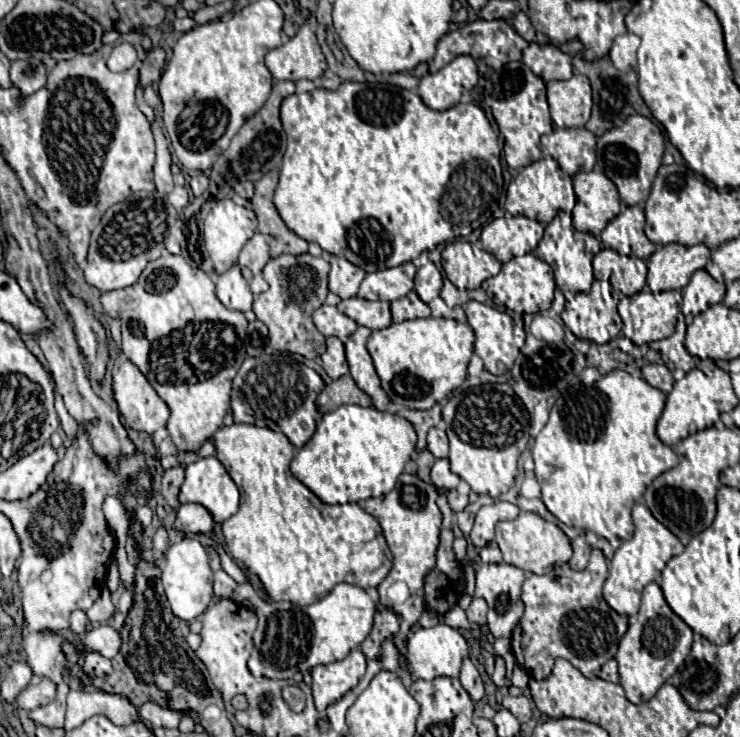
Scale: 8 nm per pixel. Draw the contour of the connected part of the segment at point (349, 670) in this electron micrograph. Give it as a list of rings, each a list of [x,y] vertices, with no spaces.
[[[359,648],[351,650],[351,654],[345,660],[313,668],[311,688],[317,710],[323,712],[327,706],[335,704],[349,690],[353,690],[365,676],[365,670],[367,670],[367,658]]]

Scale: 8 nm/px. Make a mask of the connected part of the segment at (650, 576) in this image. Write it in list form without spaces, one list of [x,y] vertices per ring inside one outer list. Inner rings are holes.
[[[645,504],[633,506],[633,524],[635,524],[635,534],[629,542],[623,542],[615,550],[615,556],[609,562],[609,578],[603,586],[605,602],[617,614],[625,614],[625,616],[633,616],[639,610],[641,590],[661,574],[667,560],[673,556],[673,546],[681,546],[679,538],[673,532],[669,532],[659,520],[655,520],[649,508],[645,508]]]

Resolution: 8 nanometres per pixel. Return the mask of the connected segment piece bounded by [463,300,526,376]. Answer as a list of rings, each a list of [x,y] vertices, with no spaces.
[[[469,300],[463,306],[463,310],[467,314],[469,326],[475,332],[475,354],[483,360],[485,370],[489,370],[491,374],[497,374],[497,376],[505,374],[513,366],[513,360],[517,358],[519,350],[525,344],[526,334],[523,327],[517,327],[509,314],[499,312],[491,306],[485,306],[485,304],[475,302],[475,300]]]

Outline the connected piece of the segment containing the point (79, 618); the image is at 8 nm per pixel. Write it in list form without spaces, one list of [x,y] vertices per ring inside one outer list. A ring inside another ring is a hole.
[[[75,610],[71,614],[71,632],[77,636],[85,634],[85,626],[87,626],[87,616],[83,610]]]

